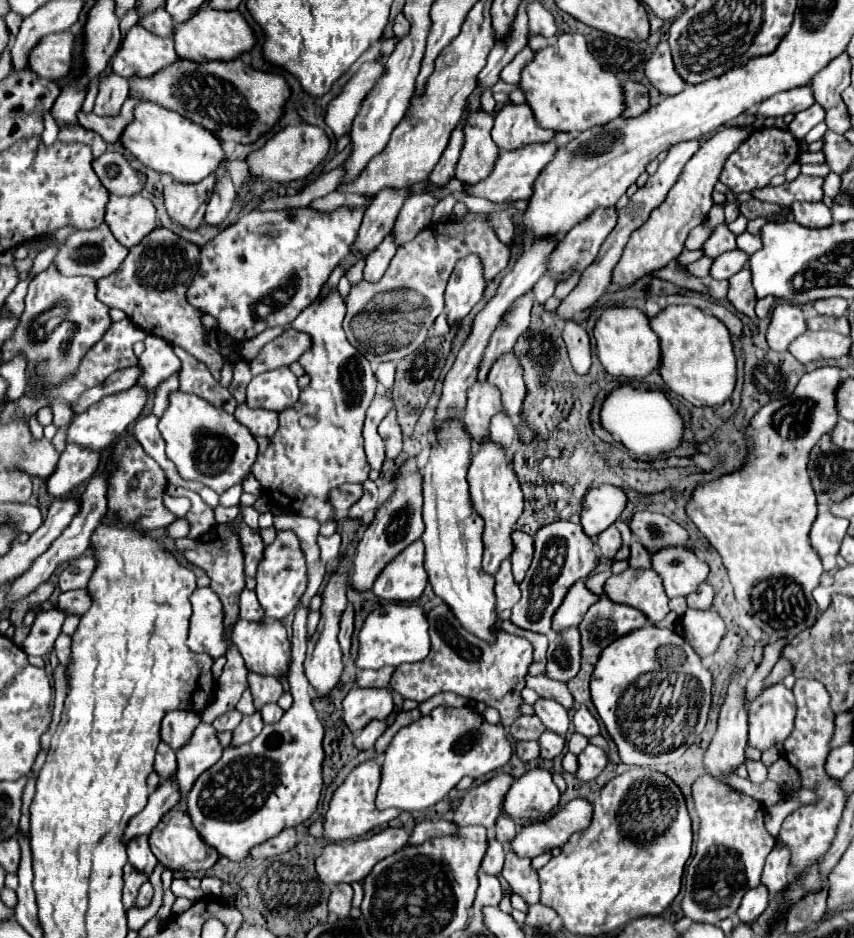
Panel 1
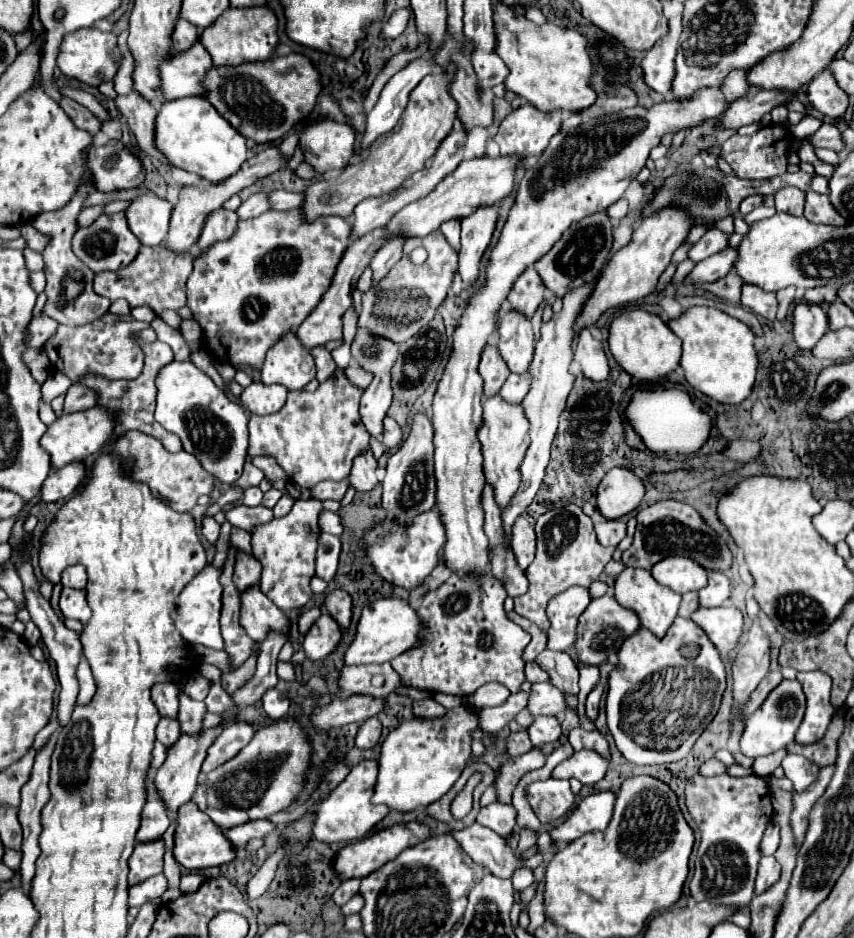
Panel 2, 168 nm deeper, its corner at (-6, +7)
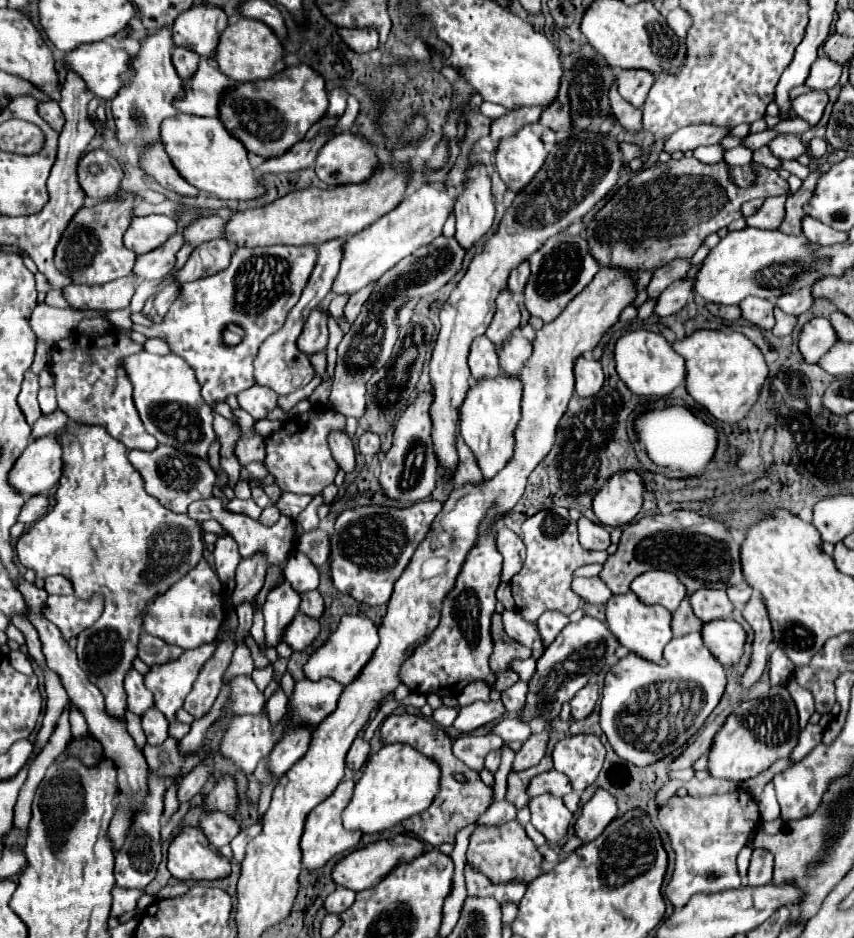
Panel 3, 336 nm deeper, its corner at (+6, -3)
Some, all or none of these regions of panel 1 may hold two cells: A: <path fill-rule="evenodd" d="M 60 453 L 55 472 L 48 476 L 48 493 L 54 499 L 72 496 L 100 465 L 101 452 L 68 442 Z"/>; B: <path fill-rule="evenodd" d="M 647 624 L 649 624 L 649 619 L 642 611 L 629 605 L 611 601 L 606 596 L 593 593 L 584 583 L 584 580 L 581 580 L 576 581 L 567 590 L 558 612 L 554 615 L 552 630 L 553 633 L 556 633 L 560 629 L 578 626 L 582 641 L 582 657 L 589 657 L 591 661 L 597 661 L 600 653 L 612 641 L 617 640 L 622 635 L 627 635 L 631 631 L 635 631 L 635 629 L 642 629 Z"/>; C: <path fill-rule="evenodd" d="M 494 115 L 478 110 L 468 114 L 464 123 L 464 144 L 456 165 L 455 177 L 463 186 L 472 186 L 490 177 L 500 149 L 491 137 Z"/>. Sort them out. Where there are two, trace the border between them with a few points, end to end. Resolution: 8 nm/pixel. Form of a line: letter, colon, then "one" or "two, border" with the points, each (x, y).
A: one
B: two, border (600, 596), (584, 613), (579, 625)
C: one

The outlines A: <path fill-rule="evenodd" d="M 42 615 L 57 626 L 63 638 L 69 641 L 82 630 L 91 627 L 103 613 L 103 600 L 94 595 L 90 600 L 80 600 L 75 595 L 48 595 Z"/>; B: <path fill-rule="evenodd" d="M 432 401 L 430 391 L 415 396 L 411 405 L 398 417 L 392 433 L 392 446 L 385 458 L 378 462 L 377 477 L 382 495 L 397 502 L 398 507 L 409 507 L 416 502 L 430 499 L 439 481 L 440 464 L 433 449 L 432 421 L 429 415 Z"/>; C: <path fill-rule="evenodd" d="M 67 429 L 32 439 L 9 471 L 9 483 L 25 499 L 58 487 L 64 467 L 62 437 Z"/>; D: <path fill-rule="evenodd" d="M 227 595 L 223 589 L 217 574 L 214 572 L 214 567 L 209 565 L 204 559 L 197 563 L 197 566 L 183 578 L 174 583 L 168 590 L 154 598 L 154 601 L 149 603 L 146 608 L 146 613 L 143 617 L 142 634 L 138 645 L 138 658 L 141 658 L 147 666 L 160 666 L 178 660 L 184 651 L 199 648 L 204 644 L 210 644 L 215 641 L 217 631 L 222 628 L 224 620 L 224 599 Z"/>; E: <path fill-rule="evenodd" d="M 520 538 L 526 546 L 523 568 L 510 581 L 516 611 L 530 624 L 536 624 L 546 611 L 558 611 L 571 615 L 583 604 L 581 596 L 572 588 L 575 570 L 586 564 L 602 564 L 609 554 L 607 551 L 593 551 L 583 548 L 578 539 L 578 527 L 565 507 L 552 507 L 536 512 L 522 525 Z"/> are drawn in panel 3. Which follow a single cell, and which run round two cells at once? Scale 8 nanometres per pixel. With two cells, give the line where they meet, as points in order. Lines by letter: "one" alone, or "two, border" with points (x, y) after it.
A: one
B: one
C: one
D: two, border (144, 631), (166, 643), (177, 646), (183, 651)
E: one

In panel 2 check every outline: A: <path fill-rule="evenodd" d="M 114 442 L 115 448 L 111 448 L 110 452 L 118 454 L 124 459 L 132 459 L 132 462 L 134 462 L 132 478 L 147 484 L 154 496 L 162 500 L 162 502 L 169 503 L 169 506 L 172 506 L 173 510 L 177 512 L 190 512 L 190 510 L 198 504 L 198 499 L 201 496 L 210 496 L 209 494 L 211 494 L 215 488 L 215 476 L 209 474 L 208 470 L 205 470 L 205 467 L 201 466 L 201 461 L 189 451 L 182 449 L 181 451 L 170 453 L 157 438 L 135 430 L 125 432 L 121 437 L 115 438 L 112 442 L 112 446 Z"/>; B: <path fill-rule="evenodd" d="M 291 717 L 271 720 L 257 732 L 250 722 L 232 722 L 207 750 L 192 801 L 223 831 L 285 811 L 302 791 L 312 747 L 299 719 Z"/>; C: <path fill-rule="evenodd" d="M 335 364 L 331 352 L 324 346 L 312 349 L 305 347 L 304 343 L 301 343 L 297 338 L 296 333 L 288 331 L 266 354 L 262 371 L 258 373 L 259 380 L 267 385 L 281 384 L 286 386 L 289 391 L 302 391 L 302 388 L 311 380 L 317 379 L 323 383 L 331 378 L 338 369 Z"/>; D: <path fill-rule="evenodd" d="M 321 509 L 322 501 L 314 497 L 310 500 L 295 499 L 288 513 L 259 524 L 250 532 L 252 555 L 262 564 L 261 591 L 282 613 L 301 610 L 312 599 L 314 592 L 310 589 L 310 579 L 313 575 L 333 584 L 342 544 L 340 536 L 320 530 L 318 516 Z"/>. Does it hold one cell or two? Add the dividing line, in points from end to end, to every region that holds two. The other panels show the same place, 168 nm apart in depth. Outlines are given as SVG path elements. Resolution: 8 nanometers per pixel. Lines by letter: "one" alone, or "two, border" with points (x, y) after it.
A: one
B: two, border (254, 731), (250, 740), (236, 754), (215, 769), (201, 773)
C: two, border (310, 349), (309, 351), (316, 367), (316, 378)
D: two, border (322, 532), (317, 538), (315, 551), (316, 574)

